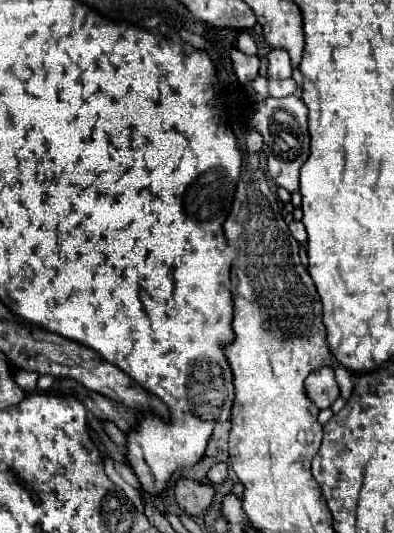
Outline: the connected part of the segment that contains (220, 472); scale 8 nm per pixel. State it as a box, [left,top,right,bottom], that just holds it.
[208,464,228,484]

